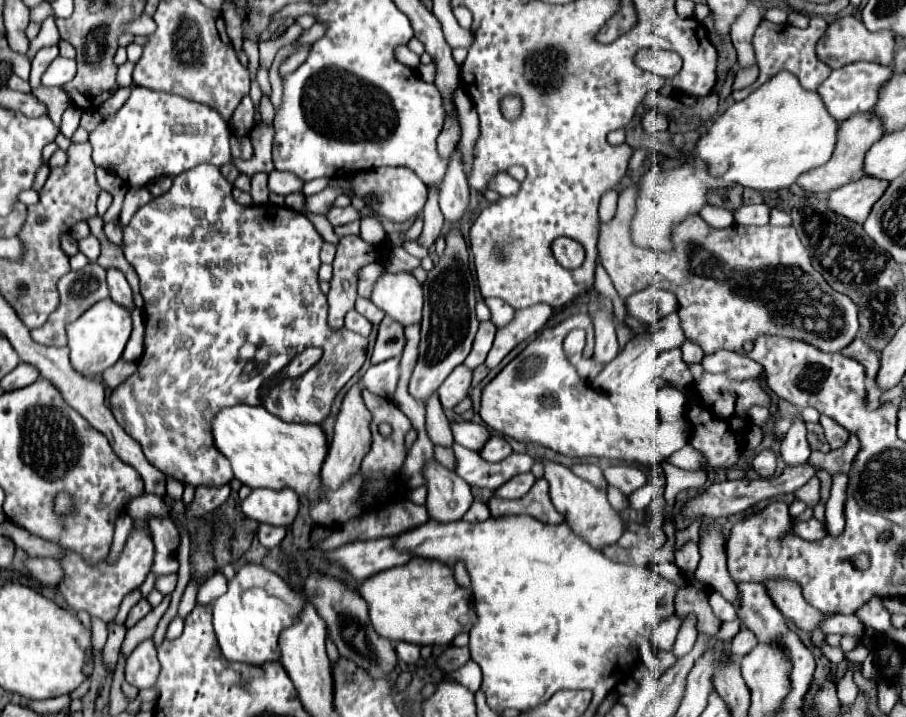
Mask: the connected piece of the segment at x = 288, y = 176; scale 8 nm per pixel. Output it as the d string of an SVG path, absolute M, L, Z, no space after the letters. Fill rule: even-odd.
M273 170L269 172L269 190L281 196L289 196L293 192L303 192L303 180L299 180L295 174L291 172L279 172Z

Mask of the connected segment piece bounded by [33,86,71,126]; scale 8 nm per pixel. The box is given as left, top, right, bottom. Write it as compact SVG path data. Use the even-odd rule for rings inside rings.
M41 86L41 88L33 90L33 92L35 92L35 96L39 100L43 100L47 104L47 116L51 120L55 120L55 124L59 126L61 124L61 114L71 104L69 96L61 88L45 88L45 86Z

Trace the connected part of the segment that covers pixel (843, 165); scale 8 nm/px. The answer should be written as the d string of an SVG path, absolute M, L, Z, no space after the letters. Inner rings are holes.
M861 112L859 116L851 116L847 120L843 120L839 124L839 132L837 132L837 144L835 144L835 152L831 156L831 160L815 170L805 172L803 176L799 176L797 186L803 192L823 192L829 194L831 190L837 190L849 182L855 182L863 176L863 156L867 152L867 148L871 148L871 144L875 144L875 140L879 140L883 136L883 126L879 124L879 120L875 120L875 116L871 116L869 112Z

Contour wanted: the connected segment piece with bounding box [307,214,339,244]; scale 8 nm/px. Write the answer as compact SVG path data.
M307 214L309 216L309 220L317 226L317 232L323 236L323 240L325 242L331 242L331 244L337 244L337 236L333 234L333 226L329 224L329 220L327 218L323 218L323 216L315 216L315 214Z

